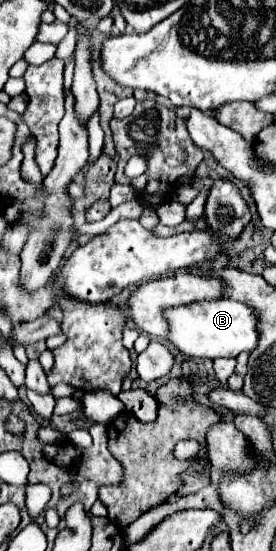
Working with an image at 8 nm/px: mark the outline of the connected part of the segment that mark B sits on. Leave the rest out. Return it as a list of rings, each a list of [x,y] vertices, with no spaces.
[[[205,300],[201,304],[189,304],[189,308],[173,308],[167,312],[167,320],[171,324],[171,342],[185,354],[185,356],[199,356],[199,358],[235,358],[241,352],[253,352],[259,342],[259,316],[257,310],[231,300]]]

